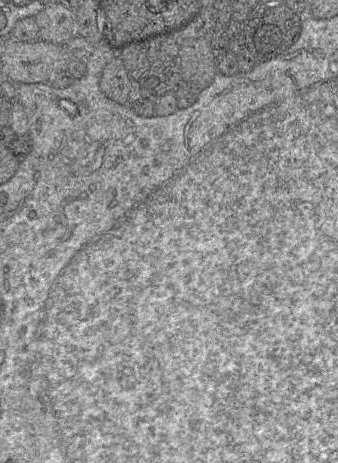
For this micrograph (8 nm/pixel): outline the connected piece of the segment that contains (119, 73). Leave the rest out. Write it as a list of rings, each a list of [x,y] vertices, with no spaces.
[[[118,55],[103,69],[99,87],[102,93],[110,100],[118,104],[127,104],[131,80]]]

